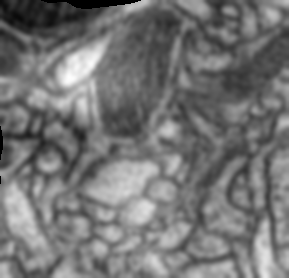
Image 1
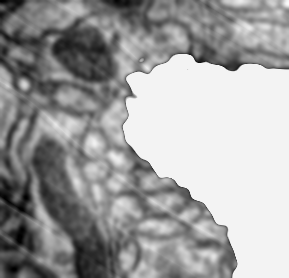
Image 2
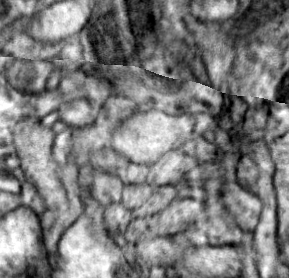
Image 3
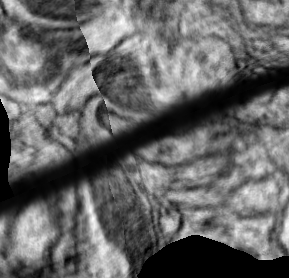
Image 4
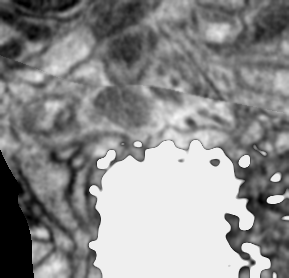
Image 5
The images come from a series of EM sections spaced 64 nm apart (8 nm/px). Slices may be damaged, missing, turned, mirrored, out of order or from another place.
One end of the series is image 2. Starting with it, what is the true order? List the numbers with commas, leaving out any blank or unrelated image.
2, 4, 5, 3, 1

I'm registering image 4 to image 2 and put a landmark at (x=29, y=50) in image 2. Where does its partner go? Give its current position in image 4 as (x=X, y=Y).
(x=78, y=121)

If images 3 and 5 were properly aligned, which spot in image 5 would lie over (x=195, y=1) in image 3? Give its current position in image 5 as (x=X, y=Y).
(x=188, y=23)

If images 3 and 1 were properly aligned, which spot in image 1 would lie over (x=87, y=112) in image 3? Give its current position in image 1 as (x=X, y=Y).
(x=62, y=166)

